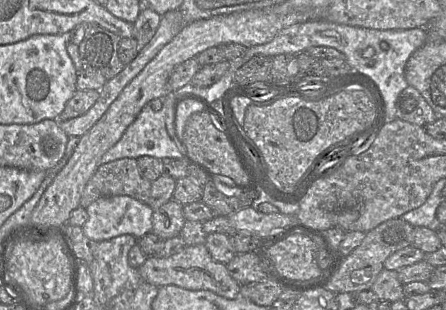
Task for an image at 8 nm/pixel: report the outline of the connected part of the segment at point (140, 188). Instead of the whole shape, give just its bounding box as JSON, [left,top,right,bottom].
[79,158,151,209]

